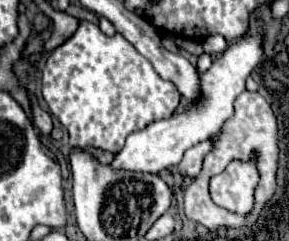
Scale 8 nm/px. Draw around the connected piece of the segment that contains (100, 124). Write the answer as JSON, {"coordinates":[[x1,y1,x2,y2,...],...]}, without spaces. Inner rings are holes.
{"coordinates":[[80,22,74,36,50,54,42,70,42,98,50,112,68,130,72,146,94,146,116,154,122,150,128,134,142,130,154,120,170,118,180,104,181,95,172,82,162,80,156,70,152,70,148,58,144,58,124,36,110,38,98,28,98,24]]}

